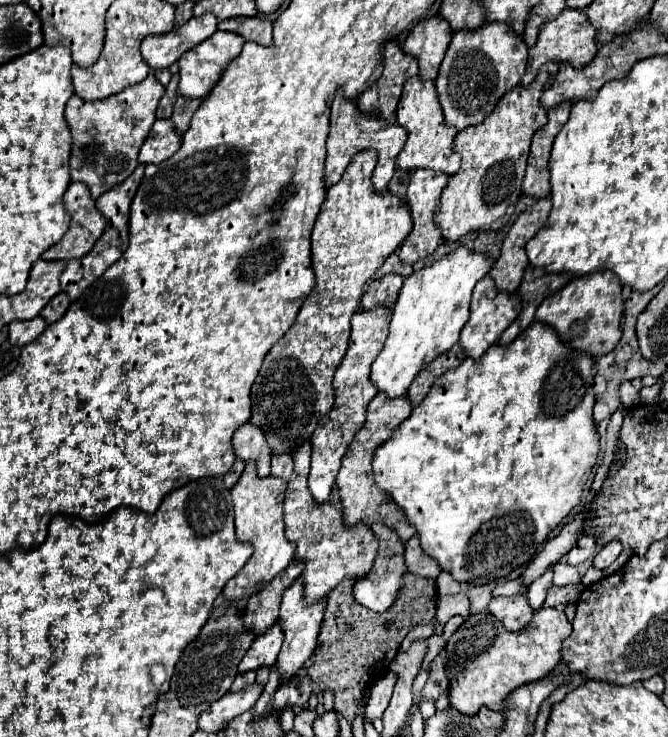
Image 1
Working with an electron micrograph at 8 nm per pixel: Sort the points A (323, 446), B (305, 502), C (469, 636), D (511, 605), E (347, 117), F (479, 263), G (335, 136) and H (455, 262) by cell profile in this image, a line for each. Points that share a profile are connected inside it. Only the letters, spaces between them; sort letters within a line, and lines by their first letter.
A
B
C
D
E G
F H

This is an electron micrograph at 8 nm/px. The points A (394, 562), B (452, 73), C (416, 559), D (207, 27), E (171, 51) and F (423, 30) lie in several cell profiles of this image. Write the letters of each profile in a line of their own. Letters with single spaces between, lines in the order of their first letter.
A
B
C
D E
F

